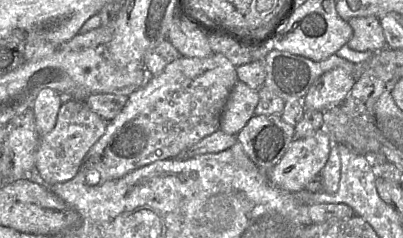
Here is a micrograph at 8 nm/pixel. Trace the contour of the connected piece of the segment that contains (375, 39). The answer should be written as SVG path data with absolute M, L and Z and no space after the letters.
M374 16L354 17L348 21L352 36L347 42L350 49L372 52L373 55L387 47L382 26Z

